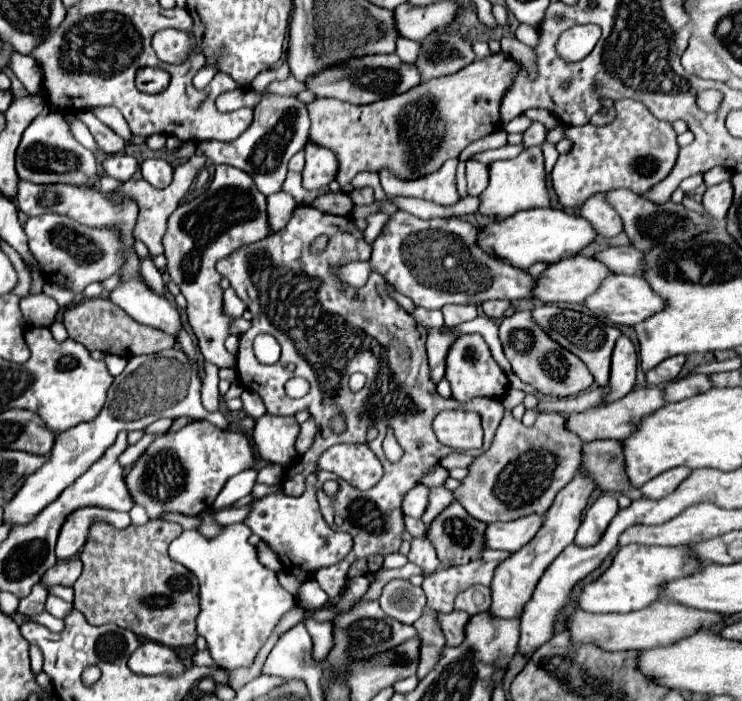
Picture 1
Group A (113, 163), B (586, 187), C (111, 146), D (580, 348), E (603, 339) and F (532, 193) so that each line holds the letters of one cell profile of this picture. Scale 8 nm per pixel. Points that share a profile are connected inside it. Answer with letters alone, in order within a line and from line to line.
A
B
C
D E
F

